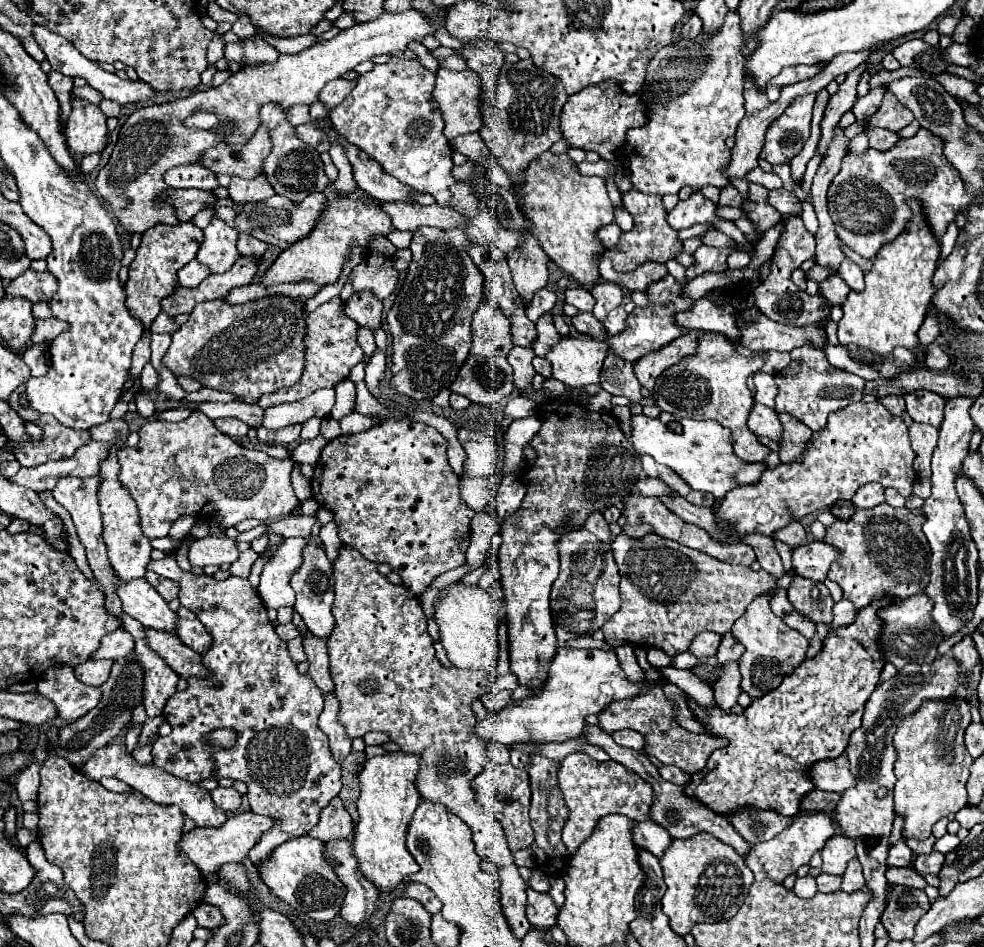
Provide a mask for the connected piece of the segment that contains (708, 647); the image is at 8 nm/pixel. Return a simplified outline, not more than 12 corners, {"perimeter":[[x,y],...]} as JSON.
{"perimeter":[[699,633],[689,651],[703,659],[717,653],[721,635]]}

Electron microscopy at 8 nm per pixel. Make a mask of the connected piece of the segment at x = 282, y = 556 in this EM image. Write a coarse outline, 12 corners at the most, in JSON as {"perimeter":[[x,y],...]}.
{"perimeter":[[289,537],[265,563],[257,591],[267,609],[293,607],[289,581],[305,537]]}

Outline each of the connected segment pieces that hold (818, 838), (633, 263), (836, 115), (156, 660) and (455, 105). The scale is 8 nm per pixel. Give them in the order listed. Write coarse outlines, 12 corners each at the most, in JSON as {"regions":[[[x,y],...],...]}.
{"regions":[[[801,813],[771,841],[753,845],[755,879],[783,881],[835,827],[825,813]],[[623,193],[635,227],[605,251],[615,271],[681,253],[661,197]],[[859,65],[829,97],[821,121],[817,153],[825,157],[833,129],[855,103],[865,65]],[[126,613],[122,622],[145,669],[143,705],[161,715],[179,675],[146,642],[144,627]],[[439,67],[445,137],[479,131],[481,77]]]}

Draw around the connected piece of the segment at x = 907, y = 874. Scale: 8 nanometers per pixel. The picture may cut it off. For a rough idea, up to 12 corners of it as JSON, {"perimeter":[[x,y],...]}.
{"perimeter":[[889,867],[891,885],[913,889],[927,887],[913,867]]}

